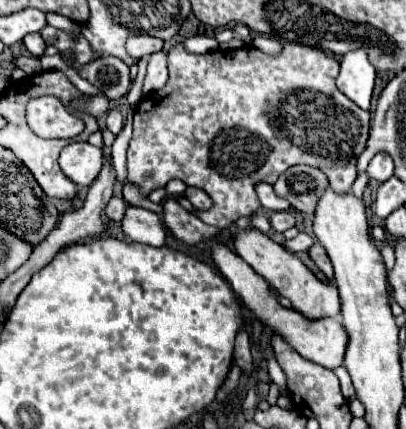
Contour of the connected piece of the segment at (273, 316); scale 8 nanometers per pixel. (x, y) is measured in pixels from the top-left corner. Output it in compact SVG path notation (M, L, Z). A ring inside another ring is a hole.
M214 246L212 248L212 258L216 262L216 266L220 268L220 272L228 278L228 282L232 284L232 290L244 300L244 304L262 320L266 322L274 332L280 332L288 344L302 354L304 358L324 366L324 368L338 368L344 362L344 354L346 354L346 328L342 326L340 320L336 318L322 318L322 320L306 320L302 314L298 314L292 308L282 308L278 304L278 298L274 298L274 294L270 292L270 286L240 258L236 256L230 248L226 246Z

